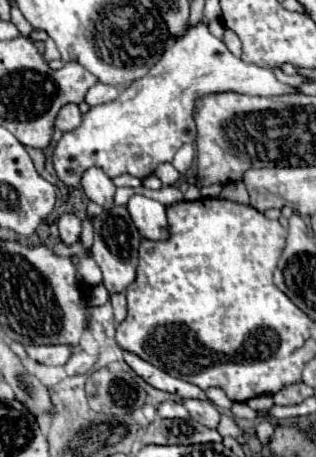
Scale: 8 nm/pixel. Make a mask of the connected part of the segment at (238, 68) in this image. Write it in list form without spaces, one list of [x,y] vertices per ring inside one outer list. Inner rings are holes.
[[[201,21],[181,41],[169,43],[163,57],[145,77],[137,79],[129,89],[123,89],[117,99],[91,107],[81,117],[77,129],[61,135],[53,149],[53,169],[59,181],[77,187],[89,167],[99,167],[111,179],[123,173],[137,179],[149,177],[159,163],[171,161],[181,145],[195,143],[193,101],[221,91],[245,95],[299,93],[295,85],[281,83],[271,69],[235,57],[221,39],[211,35],[207,21]]]

